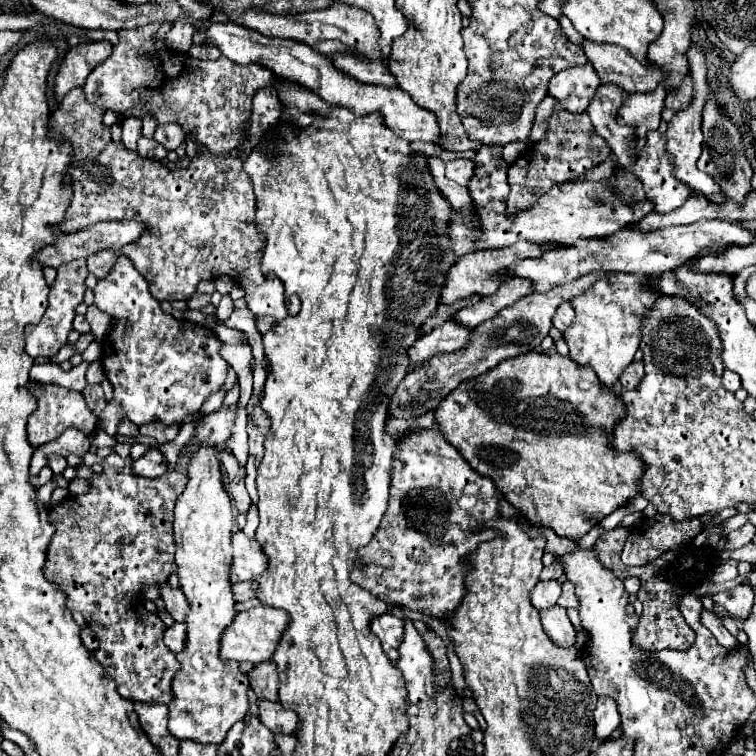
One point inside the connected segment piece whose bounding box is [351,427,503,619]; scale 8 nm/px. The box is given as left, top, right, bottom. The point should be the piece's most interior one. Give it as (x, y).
(437, 501)

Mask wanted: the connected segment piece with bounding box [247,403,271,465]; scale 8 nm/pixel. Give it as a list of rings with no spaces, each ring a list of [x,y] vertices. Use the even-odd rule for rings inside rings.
[[[255,403],[255,411],[253,411],[253,417],[249,419],[249,425],[247,425],[247,433],[249,433],[249,455],[255,459],[255,465],[259,465],[261,457],[263,457],[263,441],[265,441],[265,435],[269,431],[269,417],[267,413],[263,413],[261,405]]]

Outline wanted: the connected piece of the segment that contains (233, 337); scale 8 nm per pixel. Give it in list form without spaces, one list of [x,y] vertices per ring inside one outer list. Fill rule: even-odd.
[[[217,325],[213,329],[213,333],[223,341],[223,343],[247,343],[247,335],[241,333],[241,331],[235,331],[235,329],[229,329],[225,325]]]

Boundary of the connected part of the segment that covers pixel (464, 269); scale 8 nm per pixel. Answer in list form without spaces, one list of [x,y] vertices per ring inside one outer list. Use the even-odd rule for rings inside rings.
[[[519,241],[519,243],[511,245],[511,247],[503,247],[503,249],[483,249],[479,253],[465,255],[465,257],[457,259],[453,263],[453,267],[447,271],[445,283],[443,283],[443,289],[441,289],[439,303],[441,305],[449,305],[449,303],[455,303],[457,299],[471,297],[471,295],[481,295],[481,297],[491,295],[491,293],[495,293],[505,283],[505,279],[497,277],[497,271],[499,269],[507,269],[507,265],[511,265],[513,261],[521,261],[521,259],[529,259],[529,257],[539,257],[539,255],[549,253],[553,249],[555,247],[551,247],[551,245],[535,245],[535,243],[529,243],[529,241]]]

